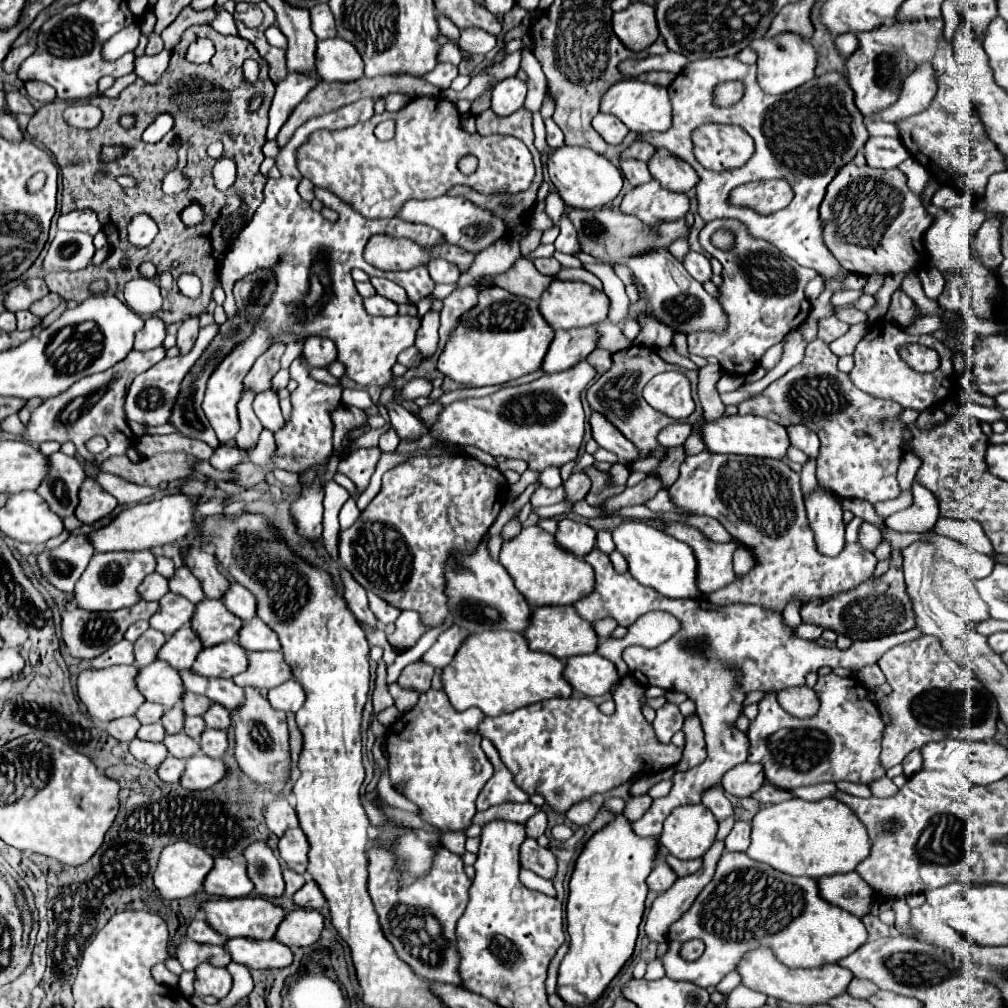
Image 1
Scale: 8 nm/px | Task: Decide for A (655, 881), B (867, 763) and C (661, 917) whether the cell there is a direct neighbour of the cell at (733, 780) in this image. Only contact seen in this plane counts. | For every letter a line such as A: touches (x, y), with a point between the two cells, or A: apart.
A: apart
B: touches (762, 768)
C: apart

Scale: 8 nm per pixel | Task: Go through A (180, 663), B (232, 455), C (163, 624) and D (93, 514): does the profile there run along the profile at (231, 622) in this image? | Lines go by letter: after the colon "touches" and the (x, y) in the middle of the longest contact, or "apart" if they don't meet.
A: touches (197, 634)
B: apart
C: touches (192, 615)
D: apart

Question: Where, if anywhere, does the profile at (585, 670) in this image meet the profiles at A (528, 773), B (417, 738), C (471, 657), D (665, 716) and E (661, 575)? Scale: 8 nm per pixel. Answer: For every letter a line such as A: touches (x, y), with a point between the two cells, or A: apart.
A: touches (584, 695)
B: apart
C: touches (567, 680)
D: apart
E: apart

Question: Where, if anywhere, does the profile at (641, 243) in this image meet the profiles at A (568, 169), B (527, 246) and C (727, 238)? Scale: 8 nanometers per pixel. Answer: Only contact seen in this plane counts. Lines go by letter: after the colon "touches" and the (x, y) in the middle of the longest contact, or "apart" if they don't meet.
A: touches (587, 209)
B: apart
C: apart

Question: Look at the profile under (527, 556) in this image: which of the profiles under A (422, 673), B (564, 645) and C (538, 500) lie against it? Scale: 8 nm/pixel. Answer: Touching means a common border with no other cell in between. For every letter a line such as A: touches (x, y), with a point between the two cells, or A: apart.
A: apart
B: touches (553, 605)
C: apart

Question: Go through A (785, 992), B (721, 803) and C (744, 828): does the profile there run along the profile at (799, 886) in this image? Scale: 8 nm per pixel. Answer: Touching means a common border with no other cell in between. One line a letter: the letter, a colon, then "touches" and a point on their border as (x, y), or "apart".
A: touches (780, 959)
B: apart
C: touches (735, 851)

